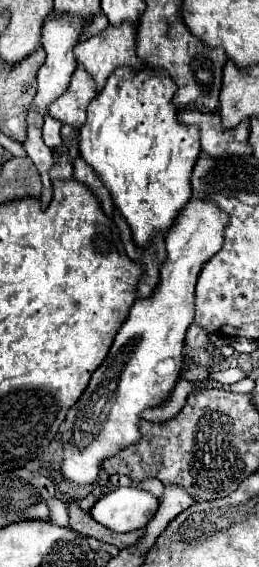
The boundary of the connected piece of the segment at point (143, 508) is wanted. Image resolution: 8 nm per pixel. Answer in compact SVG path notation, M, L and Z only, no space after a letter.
M117 487L115 491L103 495L89 509L89 515L115 533L127 533L147 525L157 507L157 499L143 489Z

